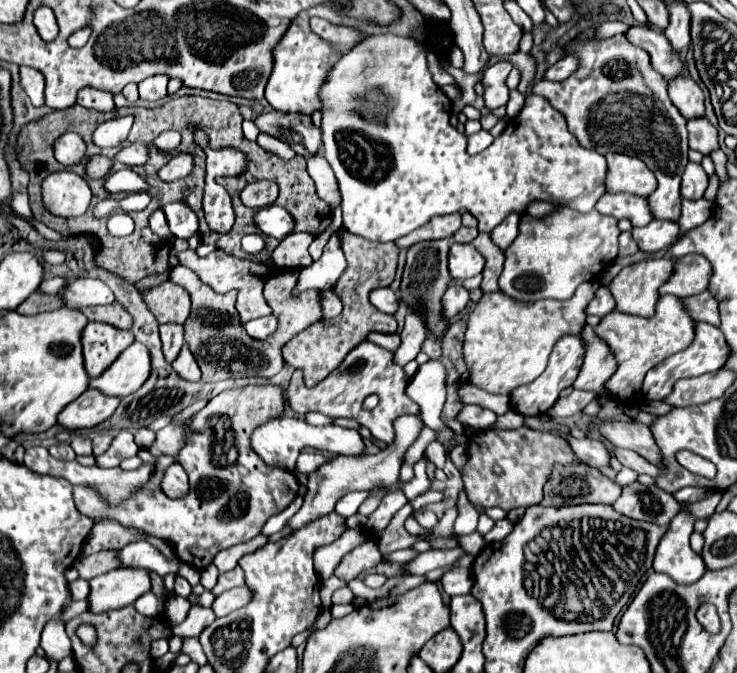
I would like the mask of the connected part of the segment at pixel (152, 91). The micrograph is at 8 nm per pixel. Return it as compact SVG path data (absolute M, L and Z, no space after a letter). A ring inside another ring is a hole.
M158 74L158 76L150 76L146 78L144 82L138 84L138 92L140 92L140 98L144 100L158 100L158 98L164 98L168 94L166 86L168 86L168 78L166 74Z

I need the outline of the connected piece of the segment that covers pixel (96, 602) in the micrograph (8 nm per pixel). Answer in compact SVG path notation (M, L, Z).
M118 568L90 580L88 610L92 614L104 614L134 604L142 594L150 590L150 578L146 568Z

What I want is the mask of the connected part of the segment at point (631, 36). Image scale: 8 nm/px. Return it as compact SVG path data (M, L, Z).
M632 26L626 32L626 38L634 44L644 48L650 58L656 72L660 72L666 80L672 80L676 76L684 76L684 60L680 54L672 54L672 46L668 46L668 38L660 34L656 28L644 28L644 26Z

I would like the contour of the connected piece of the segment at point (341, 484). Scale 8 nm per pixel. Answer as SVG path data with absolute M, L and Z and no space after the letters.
M404 416L404 418L398 418L394 422L394 428L396 428L396 440L394 444L386 446L384 452L378 452L374 456L332 456L332 460L324 466L320 466L316 472L308 474L308 492L304 496L304 504L302 508L290 518L288 526L292 530L298 530L302 528L304 524L328 514L334 510L334 504L348 492L354 492L354 490L372 490L376 486L392 486L398 482L398 472L400 472L400 466L402 466L402 456L404 452L408 450L408 446L418 438L420 430L422 430L422 420L420 416Z

